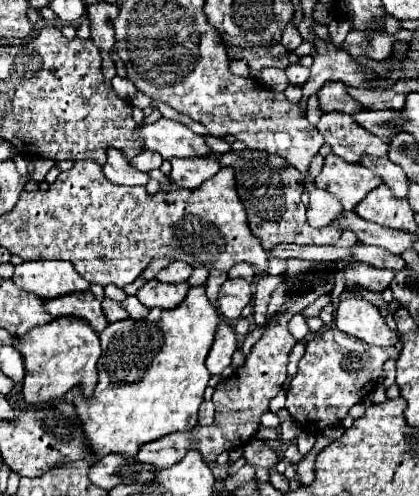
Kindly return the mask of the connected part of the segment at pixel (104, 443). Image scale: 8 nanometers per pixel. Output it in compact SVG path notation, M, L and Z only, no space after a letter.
M191 287L179 307L171 311L151 309L149 317L143 321L115 321L99 335L103 353L97 363L97 391L91 399L85 399L80 387L74 387L71 397L81 421L85 445L97 459L115 453L127 461L133 461L141 445L157 441L175 431L193 429L197 425L197 411L203 403L203 391L211 377L205 367L205 357L211 349L217 325L219 313L217 307L209 303L205 287Z

